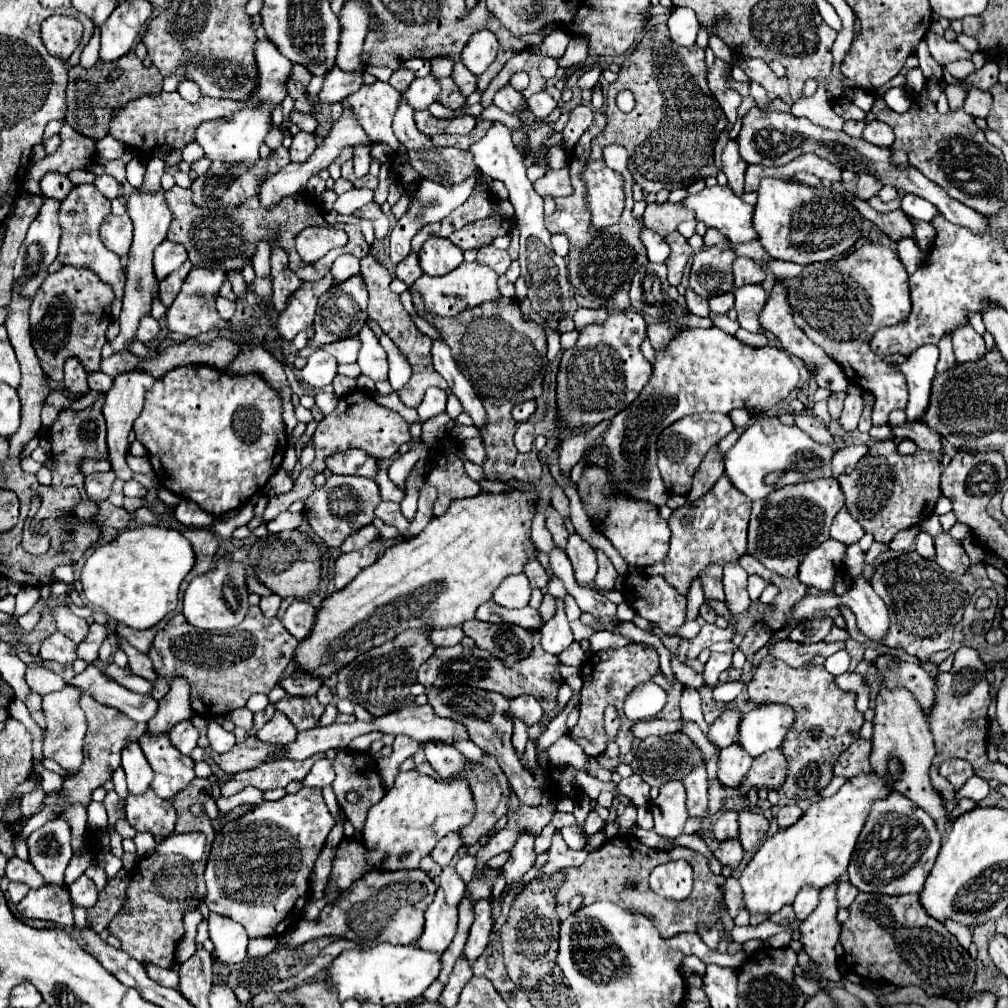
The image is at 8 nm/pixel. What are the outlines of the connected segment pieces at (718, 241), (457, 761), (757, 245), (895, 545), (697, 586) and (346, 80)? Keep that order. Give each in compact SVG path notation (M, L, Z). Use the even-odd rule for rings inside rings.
M708 227L708 229L706 229L704 243L706 243L706 245L722 245L722 243L724 243L724 245L726 245L726 243L728 243L728 245L732 245L728 239L724 239L724 237L720 235L720 231L714 231L712 227Z
M424 743L424 753L428 763L444 777L450 779L466 765L466 757L460 755L452 745L446 743Z
M752 241L752 243L746 243L746 245L732 245L736 255L746 255L746 257L752 257L756 263L764 265L766 261L770 261L772 257L768 255L768 251L762 247L760 241Z
M918 525L918 527L910 527L910 529L906 529L906 531L900 531L900 533L892 539L890 549L892 549L892 551L908 551L908 549L910 549L910 543L912 543L914 537L918 535L918 531L920 531L920 525Z
M696 579L696 581L690 585L690 591L688 591L686 621L694 621L694 619L698 617L698 609L700 609L702 603L704 603L704 591L702 591L702 583L700 583L700 579Z
M334 67L324 79L324 85L322 85L322 91L318 93L318 99L322 103L342 101L346 95L358 91L360 85L362 85L362 71L354 71L354 75L352 75L352 73L346 73L346 71Z

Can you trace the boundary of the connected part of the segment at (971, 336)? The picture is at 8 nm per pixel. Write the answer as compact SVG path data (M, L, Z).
M970 325L956 327L952 333L952 343L954 343L954 355L958 363L976 361L986 353L982 335L978 335Z

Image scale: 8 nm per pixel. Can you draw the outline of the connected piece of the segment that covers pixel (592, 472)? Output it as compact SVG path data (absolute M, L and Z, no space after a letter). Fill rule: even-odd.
M584 467L582 479L576 485L578 487L578 495L584 503L584 509L588 515L598 513L598 517L602 519L602 533L612 541L612 545L618 549L618 553L626 559L628 565L632 567L648 567L654 565L656 561L662 561L668 553L668 541L670 541L670 529L668 523L658 515L658 509L654 509L654 505L650 503L642 503L642 501L632 501L632 499L624 499L624 497L602 497L600 489L606 481L606 471L600 467Z

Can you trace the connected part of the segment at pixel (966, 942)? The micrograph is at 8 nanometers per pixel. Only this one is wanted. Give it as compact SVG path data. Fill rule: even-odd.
M948 921L948 923L944 923L946 925L946 929L958 939L958 943L962 945L962 947L970 947L970 943L972 943L972 933L970 933L970 929L968 927L964 927L964 925L960 925L960 923L956 923L956 921Z

